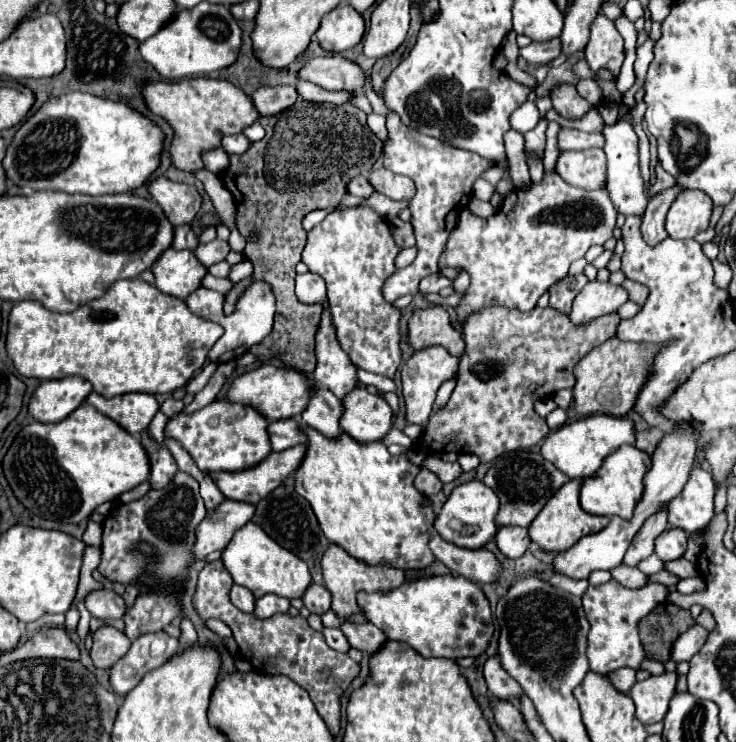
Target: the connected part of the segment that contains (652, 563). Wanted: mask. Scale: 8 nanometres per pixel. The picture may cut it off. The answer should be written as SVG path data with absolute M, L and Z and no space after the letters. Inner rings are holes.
M653 553L648 558L642 560L637 565L637 568L647 575L652 575L664 569L664 564L658 557Z

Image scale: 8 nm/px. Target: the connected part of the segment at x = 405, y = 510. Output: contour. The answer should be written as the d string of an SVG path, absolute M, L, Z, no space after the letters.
M302 426L302 432L308 440L304 460L294 474L294 490L310 502L324 536L342 546L350 556L368 564L384 562L404 570L420 570L422 566L430 566L434 556L428 552L428 540L432 538L434 512L430 506L422 504L424 496L414 488L414 476L420 472L420 466L412 464L406 454L392 456L380 440L362 444L346 432L332 440L310 426Z

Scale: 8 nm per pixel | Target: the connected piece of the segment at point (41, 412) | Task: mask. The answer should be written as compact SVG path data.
M80 376L44 380L34 390L28 402L28 412L38 422L60 422L70 412L74 412L90 392L92 386Z

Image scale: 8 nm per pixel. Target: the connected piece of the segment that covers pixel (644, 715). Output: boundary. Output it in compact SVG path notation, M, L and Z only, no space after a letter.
M664 672L650 676L644 682L636 682L628 696L636 706L636 718L642 724L654 724L664 720L668 712L668 700L676 692L676 672Z

